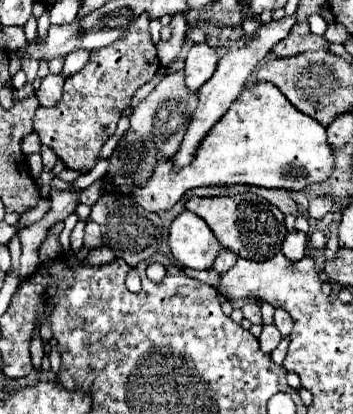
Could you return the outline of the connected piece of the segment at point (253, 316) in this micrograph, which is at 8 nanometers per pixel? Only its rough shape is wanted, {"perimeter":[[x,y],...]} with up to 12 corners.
{"perimeter":[[246,303],[242,313],[250,323],[262,325],[260,305]]}

